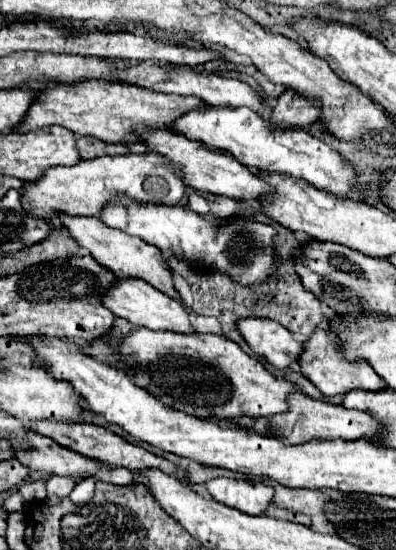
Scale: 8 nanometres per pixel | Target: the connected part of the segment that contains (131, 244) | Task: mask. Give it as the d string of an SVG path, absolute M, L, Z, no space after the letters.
M64 212L56 214L54 220L58 220L64 228L68 228L68 232L72 234L74 242L80 248L86 248L90 252L90 256L94 260L98 260L98 264L106 266L108 270L112 270L116 276L126 276L126 278L140 278L146 280L148 284L152 284L156 290L172 296L172 298L180 298L178 292L174 290L172 284L172 274L162 258L162 252L142 240L138 240L136 236L128 236L122 230L114 230L110 226L106 226L100 218L88 218L88 216L68 216Z

